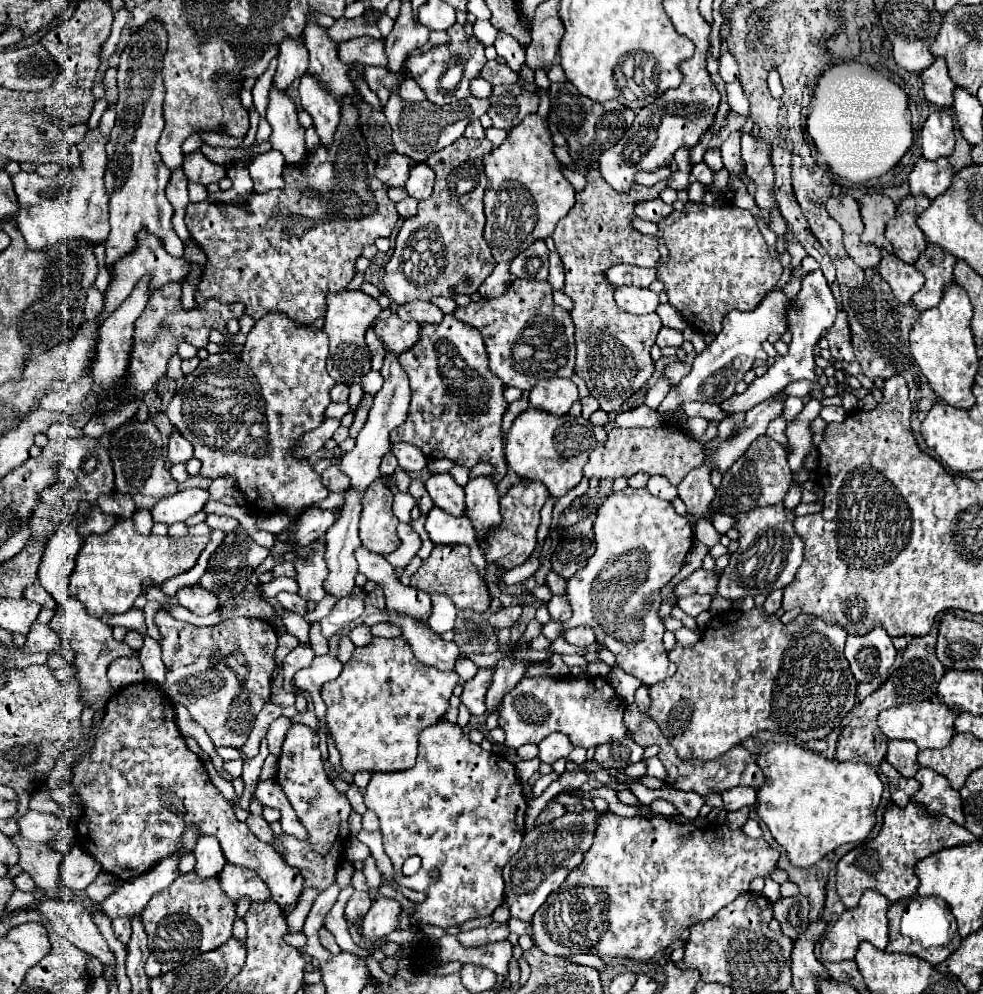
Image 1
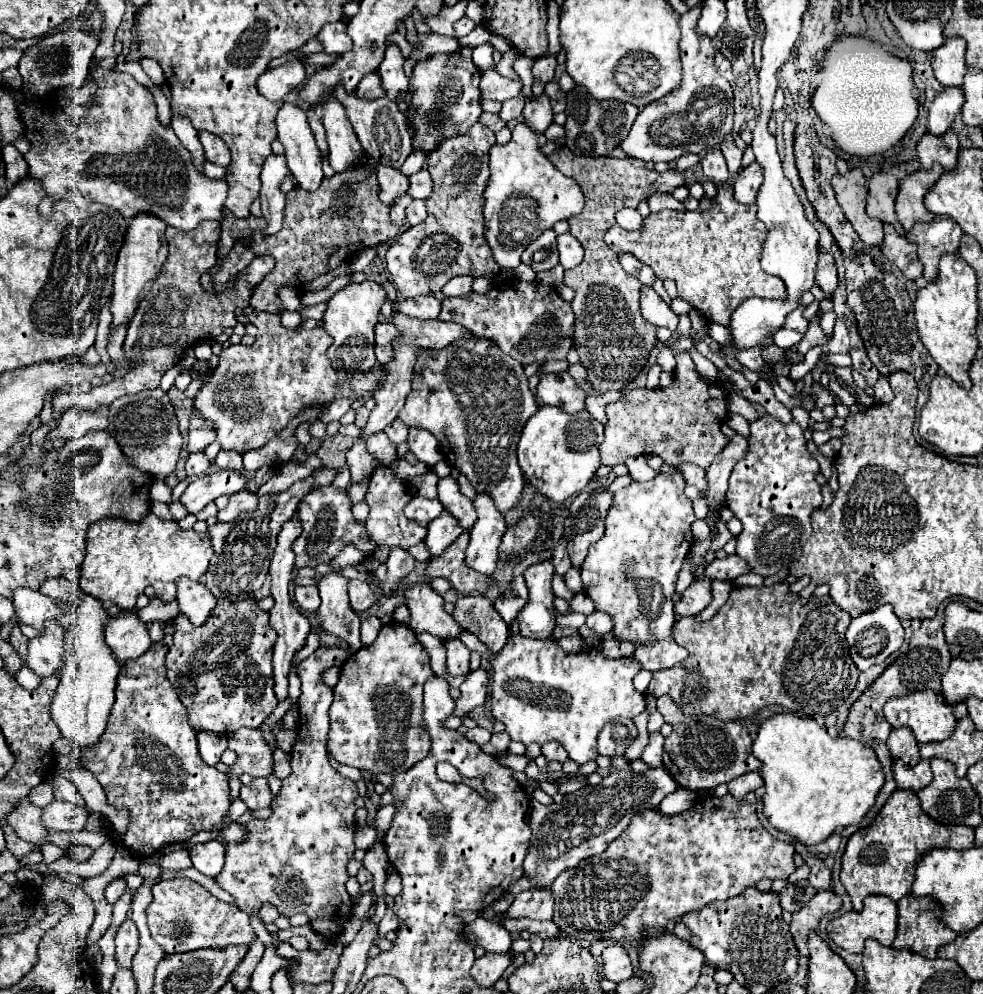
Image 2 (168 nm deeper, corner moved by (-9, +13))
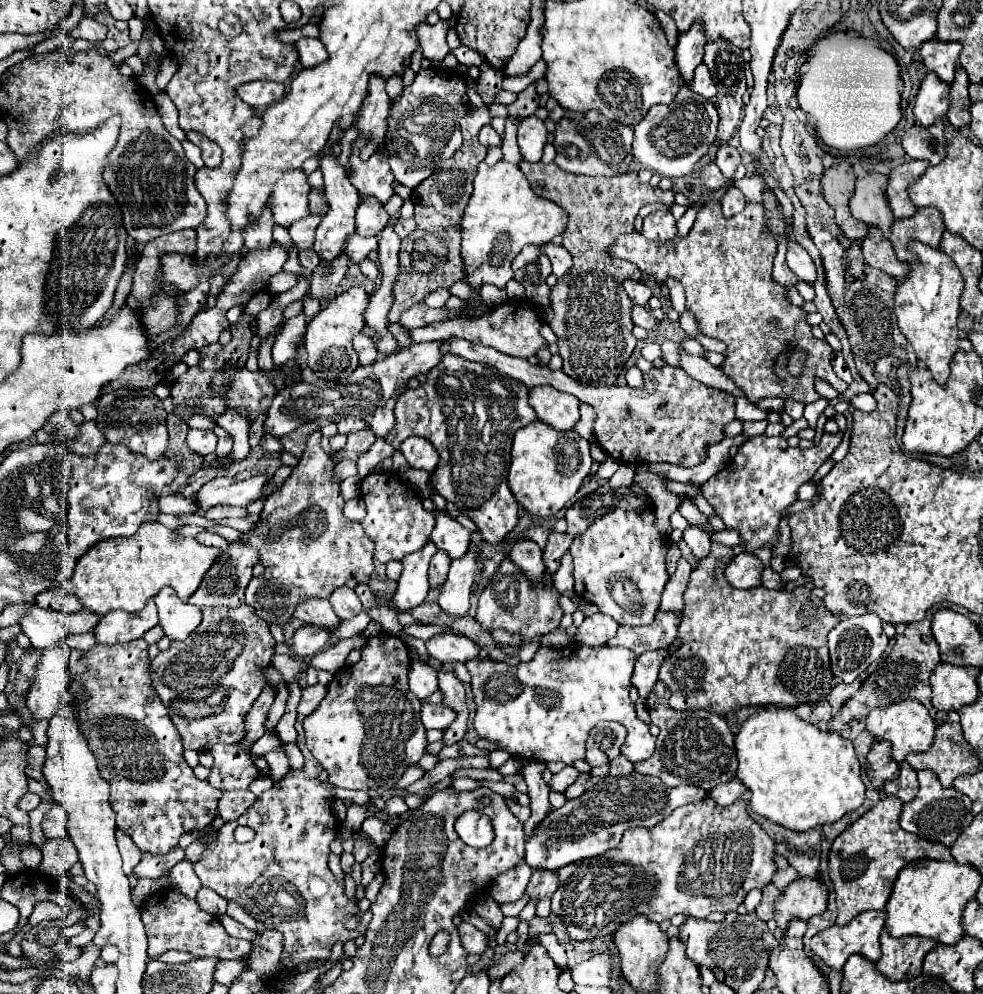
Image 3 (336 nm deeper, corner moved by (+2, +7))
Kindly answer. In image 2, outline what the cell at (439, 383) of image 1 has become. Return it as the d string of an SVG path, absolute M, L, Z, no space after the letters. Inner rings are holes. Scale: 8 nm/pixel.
M484 338L460 340L460 344L452 344L452 348L444 348L440 352L432 350L422 350L422 352L424 354L418 356L414 366L412 390L398 418L410 428L426 428L428 432L434 432L434 436L440 442L440 452L444 460L450 466L458 468L460 474L468 478L468 482L474 486L478 494L492 496L498 512L504 516L520 502L524 476L516 460L516 446L524 424L528 422L532 412L540 408L536 396L528 388L528 378L524 376L524 368L520 362L500 352L496 344Z

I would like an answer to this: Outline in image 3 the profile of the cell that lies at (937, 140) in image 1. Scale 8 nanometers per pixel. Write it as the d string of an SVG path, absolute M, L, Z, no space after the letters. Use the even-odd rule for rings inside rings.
M927 74L917 98L915 98L915 118L919 126L931 126L937 118L945 118L949 110L949 84L941 82L935 74Z

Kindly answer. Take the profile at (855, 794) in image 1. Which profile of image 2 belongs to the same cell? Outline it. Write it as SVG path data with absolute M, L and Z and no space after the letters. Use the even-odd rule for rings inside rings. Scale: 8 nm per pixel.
M774 714L766 718L752 744L752 754L762 762L760 776L766 786L762 798L764 816L776 830L786 832L804 844L820 844L830 834L842 832L850 824L858 824L874 806L876 794L884 784L884 774L872 748L852 738L832 738L826 728L812 718L798 718L792 714Z

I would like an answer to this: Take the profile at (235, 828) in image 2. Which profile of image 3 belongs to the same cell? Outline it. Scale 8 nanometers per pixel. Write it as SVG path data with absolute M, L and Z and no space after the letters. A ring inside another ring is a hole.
M139 638L127 644L95 644L91 650L71 650L67 666L71 676L87 688L87 696L79 702L77 720L99 762L101 778L111 786L117 828L129 834L141 852L151 852L143 854L135 866L137 878L159 878L181 862L185 858L185 850L177 846L181 834L203 830L212 823L221 798L217 788L199 780L187 766L181 736L153 690L149 662L147 642Z

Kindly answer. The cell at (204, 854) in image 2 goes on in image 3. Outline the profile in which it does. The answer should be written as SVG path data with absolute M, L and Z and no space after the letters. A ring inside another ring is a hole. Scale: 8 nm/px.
M181 860L177 866L173 866L171 884L173 884L175 890L185 894L187 898L195 898L199 888L201 888L201 884L199 884L199 878L197 878L197 874L193 870L193 862Z

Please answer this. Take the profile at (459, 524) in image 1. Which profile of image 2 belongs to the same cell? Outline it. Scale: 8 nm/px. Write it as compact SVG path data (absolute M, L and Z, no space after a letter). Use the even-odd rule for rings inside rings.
M442 512L442 516L438 516L436 520L432 520L428 524L428 536L424 540L428 552L432 558L440 556L458 536L462 534L462 528L456 524L456 520L452 520L450 516L446 516L446 512Z

